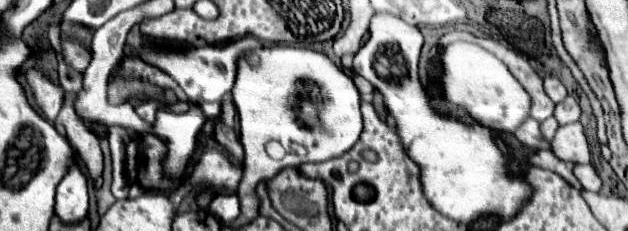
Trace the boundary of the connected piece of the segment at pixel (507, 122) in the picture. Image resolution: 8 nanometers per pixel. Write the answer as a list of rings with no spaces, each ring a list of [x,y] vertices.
[[[458,40],[442,46],[438,62],[442,98],[450,106],[460,106],[466,110],[478,124],[492,128],[494,132],[514,132],[524,120],[530,118],[530,94],[516,78],[512,78],[512,72],[492,52],[474,42]]]

